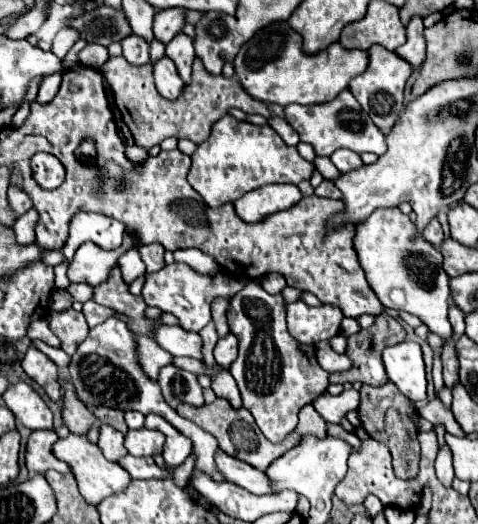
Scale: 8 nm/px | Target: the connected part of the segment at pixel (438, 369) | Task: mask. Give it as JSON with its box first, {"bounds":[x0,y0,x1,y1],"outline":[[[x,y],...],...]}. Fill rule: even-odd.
{"bounds":[432,353,444,393],"outline":[[[439,353],[434,354],[432,377],[433,377],[435,392],[438,393],[438,391],[440,391],[442,387],[444,387],[443,376],[442,376],[442,363]]]}

